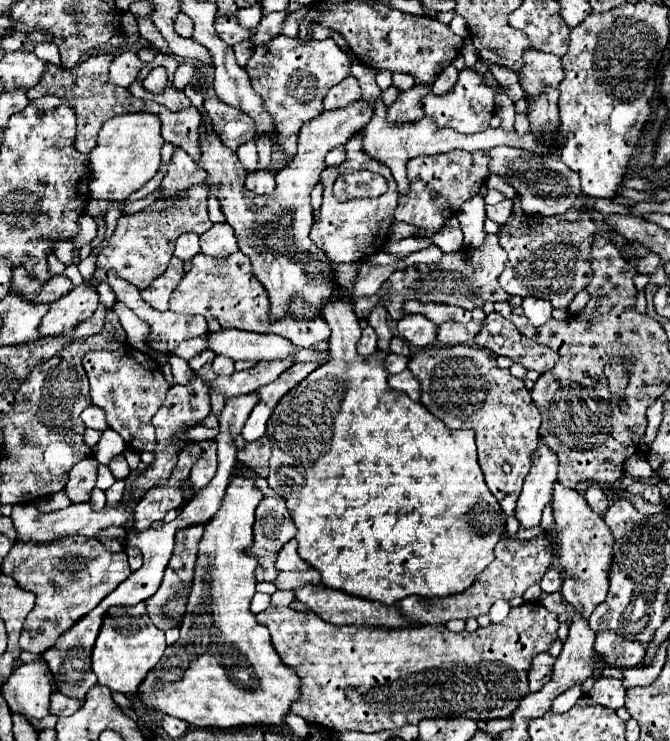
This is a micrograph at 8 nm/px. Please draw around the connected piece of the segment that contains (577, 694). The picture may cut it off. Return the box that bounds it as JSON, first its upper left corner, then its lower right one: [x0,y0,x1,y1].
[551,686,583,712]

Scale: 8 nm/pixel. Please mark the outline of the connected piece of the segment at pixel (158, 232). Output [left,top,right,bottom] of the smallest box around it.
[97,184,213,290]

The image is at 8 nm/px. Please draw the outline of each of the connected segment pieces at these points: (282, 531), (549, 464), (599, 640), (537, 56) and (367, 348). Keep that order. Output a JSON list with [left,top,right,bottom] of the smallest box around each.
[[245,474,295,582],[515,440,557,528],[595,630,645,668],[519,48,565,96],[357,326,377,356]]

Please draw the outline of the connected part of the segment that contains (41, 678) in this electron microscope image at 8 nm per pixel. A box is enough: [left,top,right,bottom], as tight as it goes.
[1,660,51,718]

